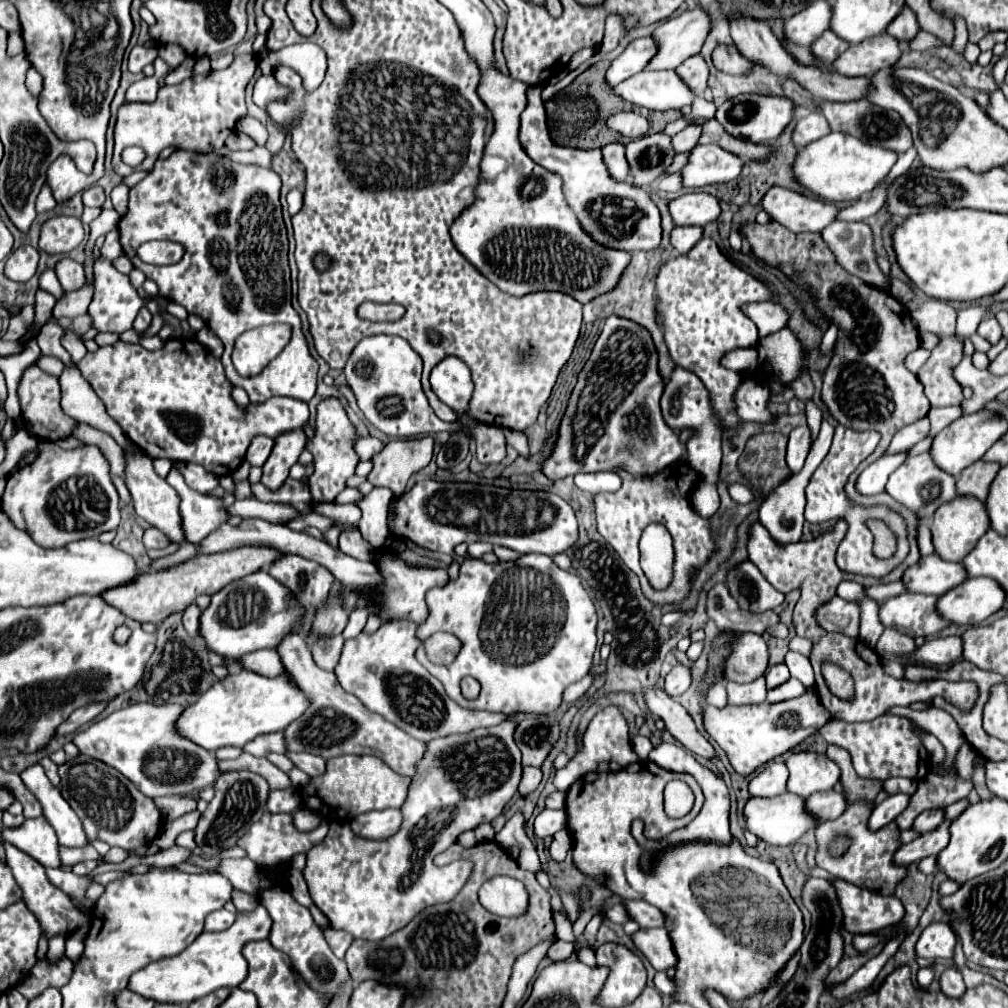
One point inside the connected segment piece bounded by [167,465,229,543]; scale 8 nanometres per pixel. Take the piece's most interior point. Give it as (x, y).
(202, 514)

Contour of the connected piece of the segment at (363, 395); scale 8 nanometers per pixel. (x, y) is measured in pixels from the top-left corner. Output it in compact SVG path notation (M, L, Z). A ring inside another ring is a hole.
M393 335L365 337L357 343L345 363L345 379L357 397L359 409L383 433L393 437L411 437L421 433L449 431L451 423L441 421L427 403L421 389L421 357L409 343Z

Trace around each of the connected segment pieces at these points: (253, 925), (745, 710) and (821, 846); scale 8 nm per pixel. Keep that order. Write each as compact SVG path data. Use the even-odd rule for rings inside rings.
M259 905L253 913L239 913L229 929L219 933L203 931L183 953L169 959L161 959L133 973L129 979L129 991L145 999L153 999L157 1003L189 1005L191 1001L201 999L221 987L233 989L247 977L247 963L245 957L241 955L241 947L247 941L265 939L269 935L269 929L271 929L271 917L265 907Z
M805 693L795 699L779 701L779 703L761 703L761 705L743 705L743 707L707 707L705 709L705 729L717 741L719 747L725 749L731 767L747 777L763 763L783 755L803 743L807 737L815 735L827 721L831 719L829 711L821 705L821 701Z
M853 803L839 818L821 823L815 831L817 863L825 871L833 873L835 877L839 877L847 883L853 883L857 887L863 887L863 889L869 889L869 891L875 891L881 895L891 895L895 891L895 885L905 877L905 867L893 867L893 851L895 851L895 847L899 847L899 839L897 839L899 829L889 823L889 827L881 827L881 831L871 833L867 829L867 817L871 815L871 809L873 809L873 805L865 807L865 803ZM847 833L853 839L851 849L843 857L837 857L837 859L829 857L827 852L833 839L839 834L847 835Z

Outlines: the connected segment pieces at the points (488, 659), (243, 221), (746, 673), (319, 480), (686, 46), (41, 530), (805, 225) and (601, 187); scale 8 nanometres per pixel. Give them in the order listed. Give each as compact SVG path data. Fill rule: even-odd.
M531 553L519 557L517 561L497 561L497 563L485 563L481 559L465 557L461 561L457 579L449 579L449 583L443 587L429 589L425 601L429 615L417 627L415 633L417 639L423 641L437 631L447 631L459 637L463 641L463 647L451 667L433 665L427 659L425 649L421 645L417 647L415 653L417 661L443 683L447 695L461 707L495 711L503 715L527 715L527 713L547 715L561 705L563 691L571 683L583 679L591 669L593 653L597 647L597 635L595 635L597 613L593 599L581 585L581 579L571 571L559 569L551 557ZM465 675L471 675L481 683L481 693L477 699L463 697L459 681Z
M179 149L167 159L157 159L153 171L139 181L129 191L129 211L119 221L121 245L129 259L133 261L135 269L143 271L147 279L155 281L159 293L165 299L171 299L183 305L189 313L197 313L205 319L207 327L223 341L225 351L221 361L225 363L225 375L235 387L243 387L249 393L253 403L263 403L273 395L285 395L301 401L309 401L317 389L317 361L311 357L307 339L301 329L299 313L291 305L291 277L289 277L289 263L287 263L287 233L285 223L281 219L281 203L279 203L279 189L281 179L269 167L259 165L243 165L233 163L223 157L203 155ZM151 239L167 239L179 243L185 249L185 255L175 265L151 265L143 263L137 255L141 243ZM267 323L289 323L293 325L291 341L285 349L265 369L255 377L241 377L233 363L231 351L235 339L241 331L261 327Z
M735 633L727 639L729 655L723 659L723 679L735 683L751 683L761 677L769 663L767 643L755 633Z
M325 397L317 405L315 423L315 435L305 445L305 449L311 451L315 459L315 473L309 479L309 487L315 501L333 501L345 489L347 479L355 475L355 469L359 465L359 455L355 453L355 443L359 435L337 397Z
M689 9L679 17L667 19L653 31L657 45L655 55L647 63L645 71L677 69L685 59L699 53L709 33L709 17L703 9Z
M39 443L35 451L31 451L15 469L13 473L7 475L7 487L5 487L5 493L1 497L1 509L11 517L11 521L27 531L33 541L45 549L49 547L63 547L71 541L77 541L77 539L87 539L87 537L99 537L101 533L105 531L111 531L111 529L117 529L119 521L121 521L121 513L119 513L119 495L117 495L117 489L111 481L111 473L109 473L109 461L107 457L103 455L103 451L97 447L97 445L87 445L83 443L81 447L77 449L61 449L59 445L55 443ZM81 475L85 477L87 481L87 493L89 493L89 499L81 495L73 495L67 487L67 481L71 477L75 479L81 479Z
M771 187L767 191L763 209L773 221L795 233L823 231L829 223L835 221L839 211L831 202L795 191L785 191L781 187Z
M541 84L529 87L527 107L520 116L519 140L527 155L543 169L561 175L565 201L575 211L583 231L591 235L595 243L627 253L657 249L661 243L661 217L655 203L643 189L629 183L613 181L605 171L599 149L583 151L571 147L557 147L551 143L549 129L545 123L542 88Z

